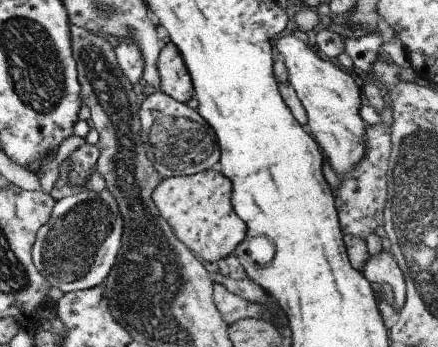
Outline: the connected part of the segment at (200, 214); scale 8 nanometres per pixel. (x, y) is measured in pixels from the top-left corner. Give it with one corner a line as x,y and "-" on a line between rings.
213,169
165,178
154,190
152,199
177,239
209,267
216,267
217,262
233,254
247,236
247,225
233,210
231,181

